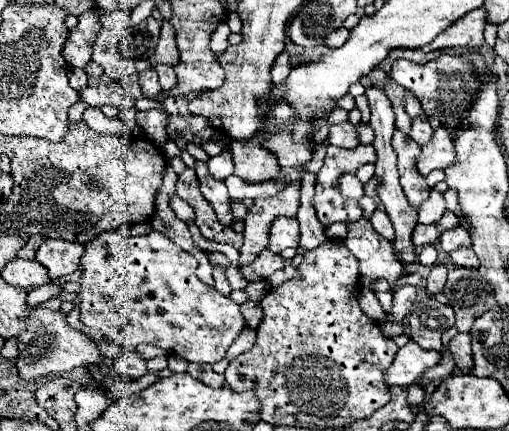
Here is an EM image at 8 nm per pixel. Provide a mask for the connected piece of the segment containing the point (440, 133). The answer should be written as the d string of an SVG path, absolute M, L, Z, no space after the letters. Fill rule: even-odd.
M439 127L429 143L421 147L421 155L415 159L417 171L427 177L433 169L445 169L447 165L455 163L455 143L451 139L449 129Z

